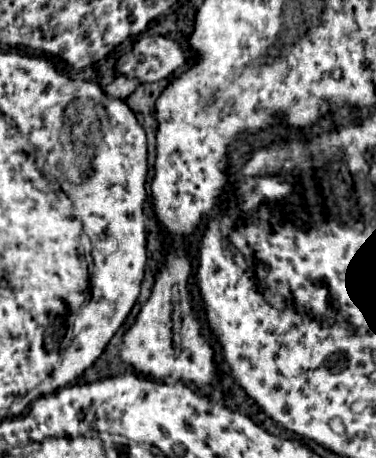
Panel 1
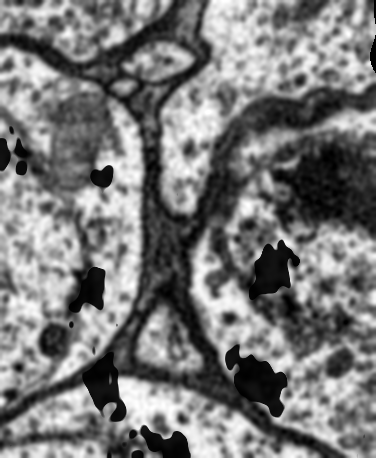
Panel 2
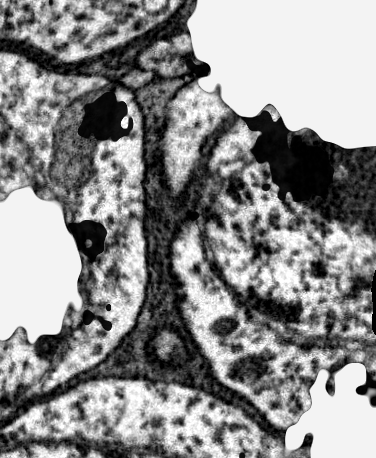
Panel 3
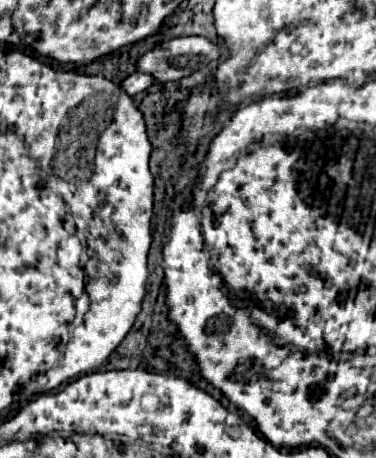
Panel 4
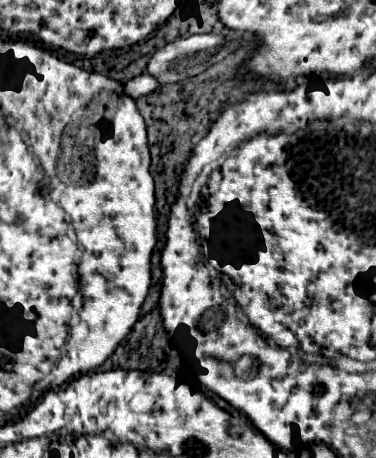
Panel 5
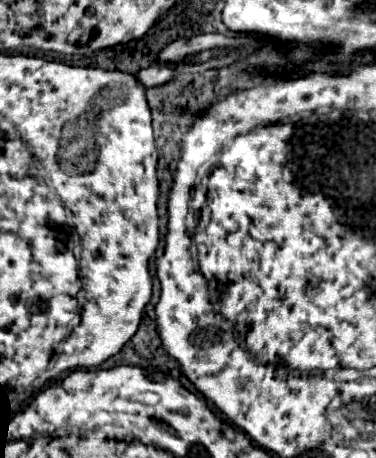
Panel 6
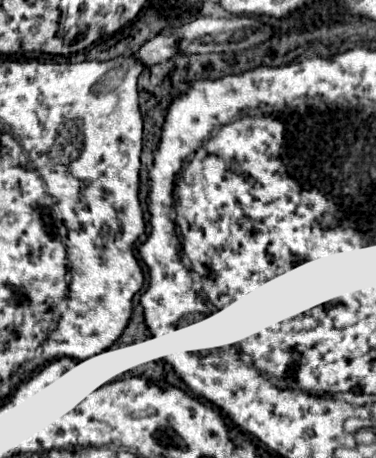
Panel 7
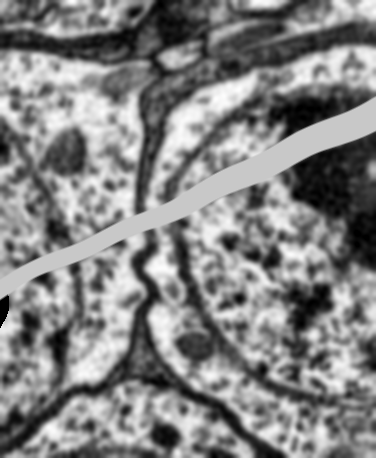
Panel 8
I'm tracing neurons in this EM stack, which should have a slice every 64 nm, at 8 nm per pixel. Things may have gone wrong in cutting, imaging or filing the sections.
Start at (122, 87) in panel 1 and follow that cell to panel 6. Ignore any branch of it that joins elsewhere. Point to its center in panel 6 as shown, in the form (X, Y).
(157, 74)

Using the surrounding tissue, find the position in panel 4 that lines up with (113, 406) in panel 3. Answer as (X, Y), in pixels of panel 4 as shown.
(116, 400)

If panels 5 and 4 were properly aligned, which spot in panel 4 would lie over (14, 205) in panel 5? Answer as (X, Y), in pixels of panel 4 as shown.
(16, 202)

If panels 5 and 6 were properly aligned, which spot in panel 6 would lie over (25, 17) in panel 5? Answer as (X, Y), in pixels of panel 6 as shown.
(24, 27)

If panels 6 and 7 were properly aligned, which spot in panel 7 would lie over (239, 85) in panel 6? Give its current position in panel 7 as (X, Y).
(234, 72)

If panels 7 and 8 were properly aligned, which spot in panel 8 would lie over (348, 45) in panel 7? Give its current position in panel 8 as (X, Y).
(347, 41)

